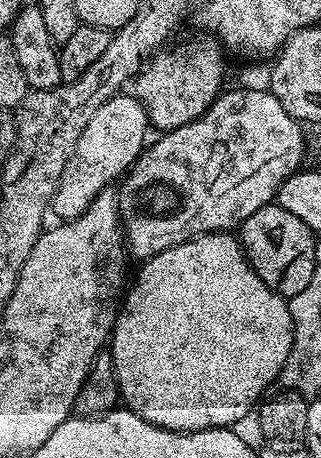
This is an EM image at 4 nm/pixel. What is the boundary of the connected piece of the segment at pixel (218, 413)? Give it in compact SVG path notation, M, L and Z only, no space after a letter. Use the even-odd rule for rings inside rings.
M208 232L205 236L195 236L193 240L187 240L173 248L162 250L157 256L143 261L139 267L140 273L136 276L136 285L133 288L131 285L127 289L122 300L122 307L117 311L116 325L112 327L110 337L112 369L118 378L123 407L128 408L131 412L137 412L146 422L171 432L201 432L207 428L236 426L236 423L252 407L252 411L257 407L261 397L273 387L271 384L277 383L282 366L286 362L286 354L290 354L292 319L288 309L288 300L279 296L274 290L270 290L266 286L266 282L262 282L262 278L258 278L258 274L254 274L250 262L244 256L243 248L240 247L239 239L228 232Z

